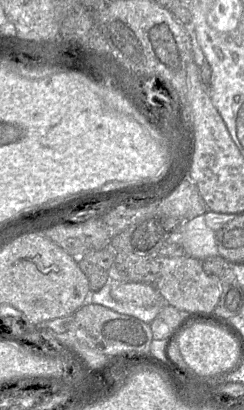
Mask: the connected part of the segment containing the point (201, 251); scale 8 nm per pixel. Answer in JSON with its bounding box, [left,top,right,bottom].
[178,215,219,260]

